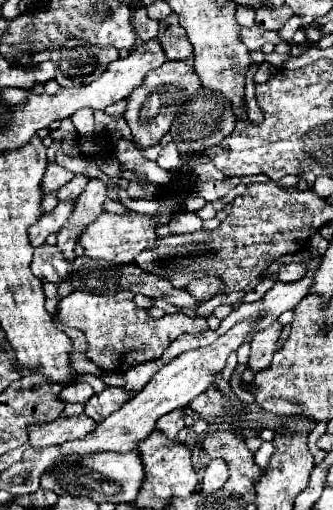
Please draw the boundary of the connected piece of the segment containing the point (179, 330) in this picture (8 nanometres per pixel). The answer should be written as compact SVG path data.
M73 291L59 303L59 319L63 325L81 329L87 337L89 349L87 359L93 363L101 363L103 371L123 373L135 365L155 361L163 355L171 341L175 341L183 333L203 333L209 329L207 321L201 317L187 317L183 313L163 315L161 319L151 317L145 309L133 303L135 294L121 291L113 295L94 294L85 291Z

